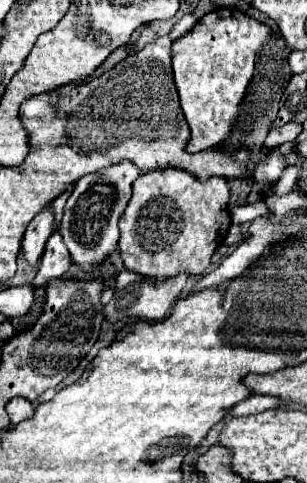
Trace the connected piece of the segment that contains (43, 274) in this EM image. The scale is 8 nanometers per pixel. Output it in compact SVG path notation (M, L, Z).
M54 232L46 244L46 252L42 256L42 262L40 262L40 270L34 278L34 282L38 282L40 286L46 286L46 282L50 280L56 280L60 278L62 274L68 272L70 268L70 254L62 242L62 236L60 232Z

